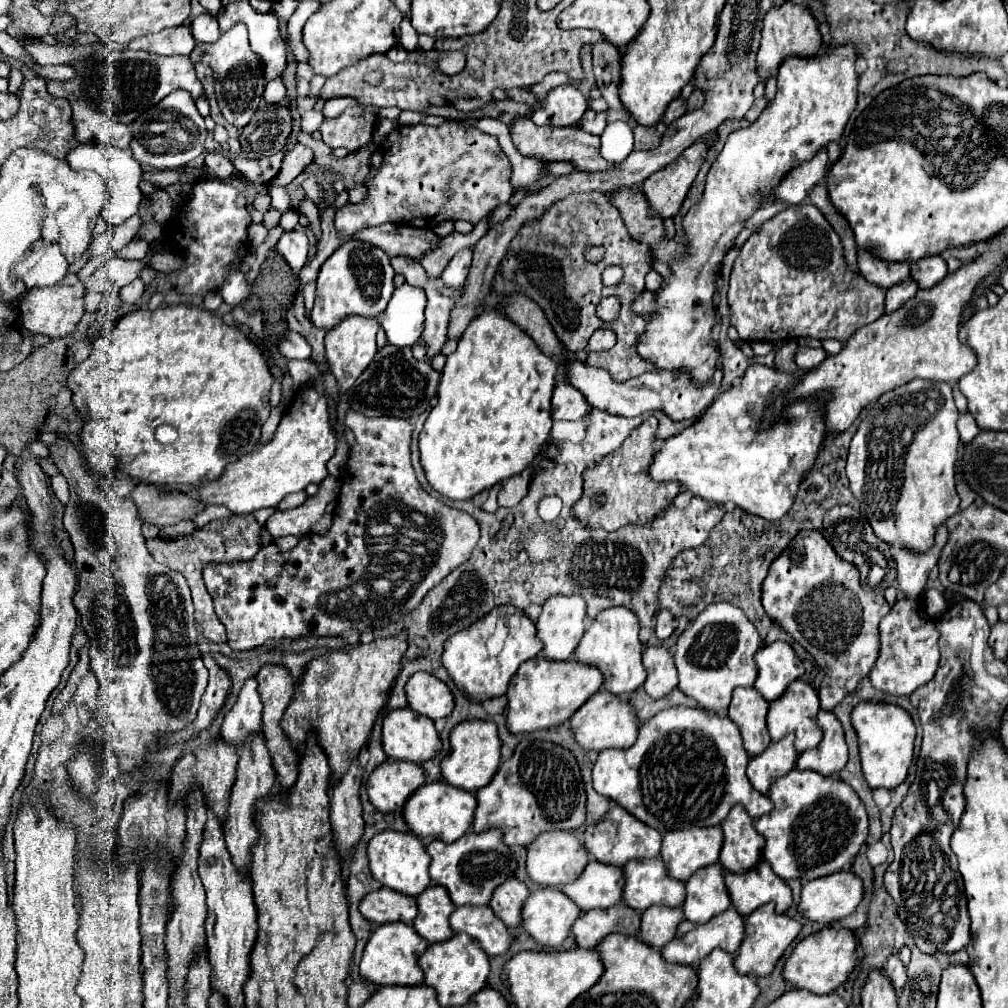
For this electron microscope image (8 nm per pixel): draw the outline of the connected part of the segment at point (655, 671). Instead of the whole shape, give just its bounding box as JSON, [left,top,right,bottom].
[642,648,678,698]

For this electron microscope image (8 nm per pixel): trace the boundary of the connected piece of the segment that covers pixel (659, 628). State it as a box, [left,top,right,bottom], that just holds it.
[656,610,674,640]

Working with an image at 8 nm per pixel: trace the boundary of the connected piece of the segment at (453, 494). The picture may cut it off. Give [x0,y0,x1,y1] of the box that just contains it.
[420,310,556,500]

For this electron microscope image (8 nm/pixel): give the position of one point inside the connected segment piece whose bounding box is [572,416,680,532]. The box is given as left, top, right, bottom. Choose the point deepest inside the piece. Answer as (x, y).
(617, 491)

